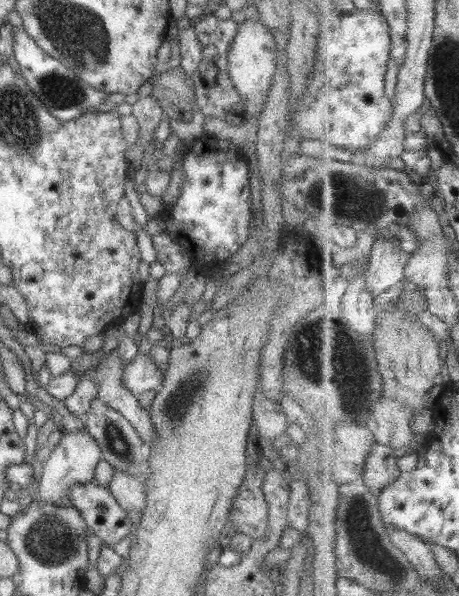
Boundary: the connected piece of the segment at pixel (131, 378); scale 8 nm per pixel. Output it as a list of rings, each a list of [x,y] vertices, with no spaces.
[[[138,354],[123,365],[122,384],[132,395],[157,390],[163,380],[163,374],[147,354]]]

